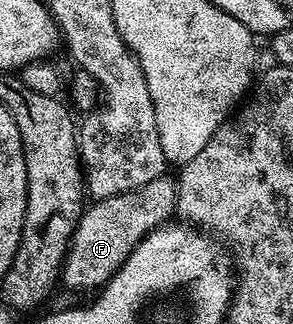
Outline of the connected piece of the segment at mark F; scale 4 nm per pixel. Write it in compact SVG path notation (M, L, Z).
M164 173L159 179L149 181L149 185L141 185L141 189L94 200L84 210L67 247L61 272L62 286L64 283L71 291L102 289L115 276L117 269L125 265L135 246L150 231L164 226L170 220L167 218L175 215L175 184L176 180L172 176L170 179L170 174Z

